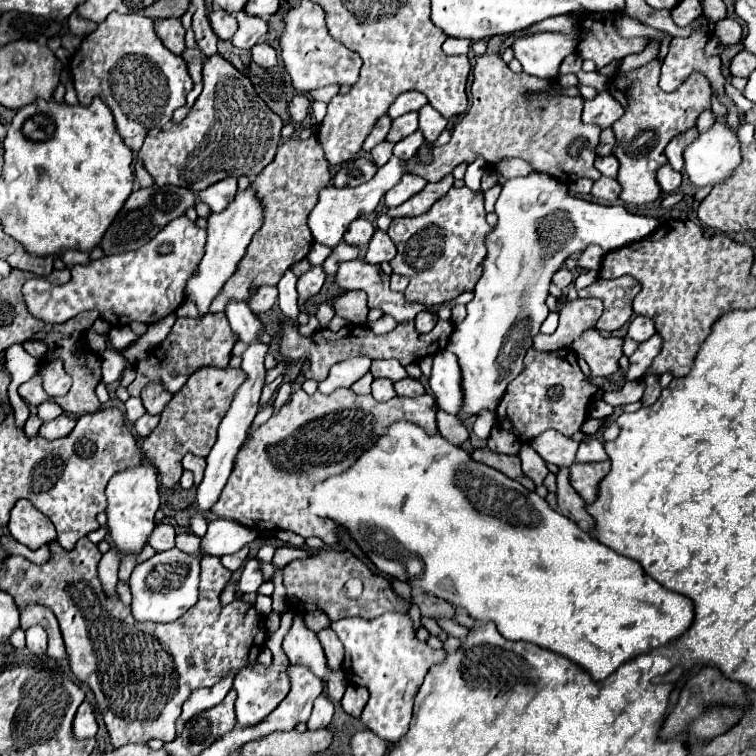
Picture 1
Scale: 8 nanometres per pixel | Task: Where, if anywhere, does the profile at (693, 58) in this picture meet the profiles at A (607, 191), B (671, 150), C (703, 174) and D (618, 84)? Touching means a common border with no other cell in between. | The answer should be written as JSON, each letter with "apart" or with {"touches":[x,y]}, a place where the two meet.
{"A":"apart","B":"apart","C":{"touches":[730,126]},"D":{"touches":[683,81]}}

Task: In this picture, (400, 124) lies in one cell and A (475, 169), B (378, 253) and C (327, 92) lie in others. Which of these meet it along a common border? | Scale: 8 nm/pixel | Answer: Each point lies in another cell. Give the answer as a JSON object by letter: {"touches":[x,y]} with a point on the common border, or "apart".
{"A":"apart","B":"apart","C":"apart"}

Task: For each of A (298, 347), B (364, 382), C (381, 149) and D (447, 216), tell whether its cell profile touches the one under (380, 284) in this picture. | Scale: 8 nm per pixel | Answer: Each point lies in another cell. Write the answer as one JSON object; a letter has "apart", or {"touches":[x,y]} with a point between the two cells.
{"A":{"touches":[406,320]},"B":"apart","C":"apart","D":{"touches":[414,301]}}

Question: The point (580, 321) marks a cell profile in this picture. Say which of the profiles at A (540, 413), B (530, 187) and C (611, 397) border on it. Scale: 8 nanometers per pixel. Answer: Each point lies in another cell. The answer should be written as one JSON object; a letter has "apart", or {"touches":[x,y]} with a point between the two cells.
{"A":{"touches":[541,351]},"B":{"touches":[533,338]},"C":"apart"}

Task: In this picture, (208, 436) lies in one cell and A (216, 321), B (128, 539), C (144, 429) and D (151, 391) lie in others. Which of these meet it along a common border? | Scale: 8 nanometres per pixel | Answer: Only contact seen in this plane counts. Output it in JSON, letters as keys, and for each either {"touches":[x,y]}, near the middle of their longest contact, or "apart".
{"A":{"touches":[196,370]},"B":{"touches":[157,471]},"C":{"touches":[154,428]},"D":{"touches":[166,404]}}

